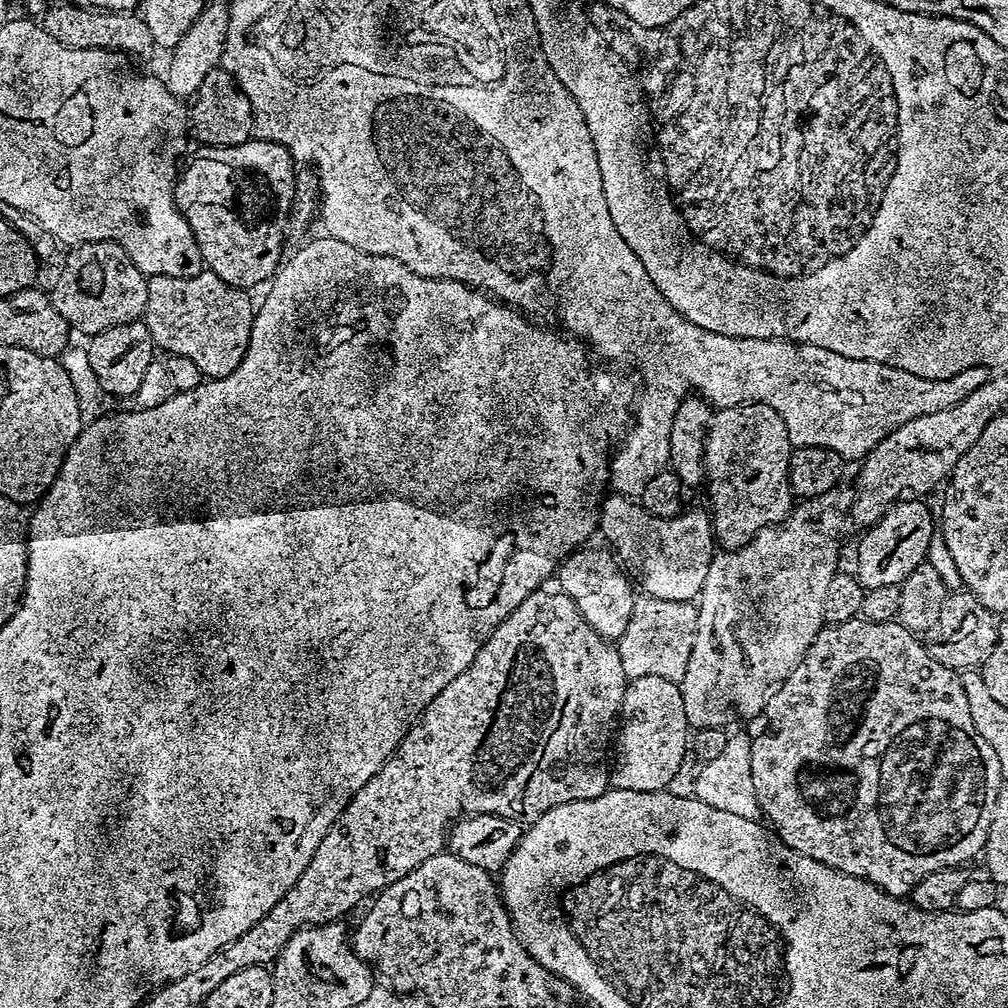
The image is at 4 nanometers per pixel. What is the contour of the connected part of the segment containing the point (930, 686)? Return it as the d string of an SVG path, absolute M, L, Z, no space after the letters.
M857 618L821 628L802 662L798 662L786 682L782 682L778 694L770 698L766 717L772 723L773 732L764 732L760 737L757 735L750 750L751 774L761 813L766 820L768 816L767 823L784 845L798 854L806 854L806 858L814 858L814 862L830 866L847 876L868 880L882 891L901 898L907 897L912 888L926 878L926 874L967 865L967 860L975 856L977 859L983 853L990 818L994 814L994 802L1002 783L998 754L994 754L994 746L978 734L978 726L974 726L974 718L970 718L970 702L966 702L966 690L959 675L935 660L927 647L916 640L919 639L909 628L891 620L874 622Z

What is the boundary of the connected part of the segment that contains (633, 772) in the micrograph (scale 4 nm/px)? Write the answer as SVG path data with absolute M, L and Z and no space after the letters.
M643 676L637 680L629 680L628 689L620 707L618 735L614 740L614 763L610 768L611 787L639 792L663 792L678 773L684 756L689 755L689 752L690 725L686 718L679 683L657 676Z

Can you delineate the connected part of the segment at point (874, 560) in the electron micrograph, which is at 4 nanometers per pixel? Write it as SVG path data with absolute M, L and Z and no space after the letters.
M904 498L892 505L878 523L871 525L856 548L854 575L863 588L900 584L920 564L929 559L928 547L934 540L934 512L920 498Z

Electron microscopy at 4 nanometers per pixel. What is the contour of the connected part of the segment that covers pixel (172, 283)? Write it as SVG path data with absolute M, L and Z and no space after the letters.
M202 270L190 278L150 276L148 277L148 301L142 319L144 325L150 330L150 338L157 349L165 348L165 353L191 358L198 365L198 370L204 372L205 377L225 376L238 370L248 349L254 315L254 300L252 304L248 296L251 295L245 289L230 286L222 282L222 278L207 270Z

